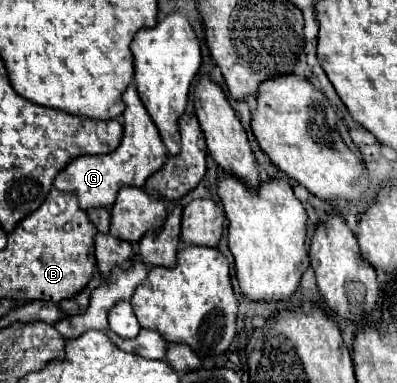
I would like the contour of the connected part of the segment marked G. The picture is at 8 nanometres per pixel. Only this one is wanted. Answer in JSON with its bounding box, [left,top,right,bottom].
[54,85,166,209]

